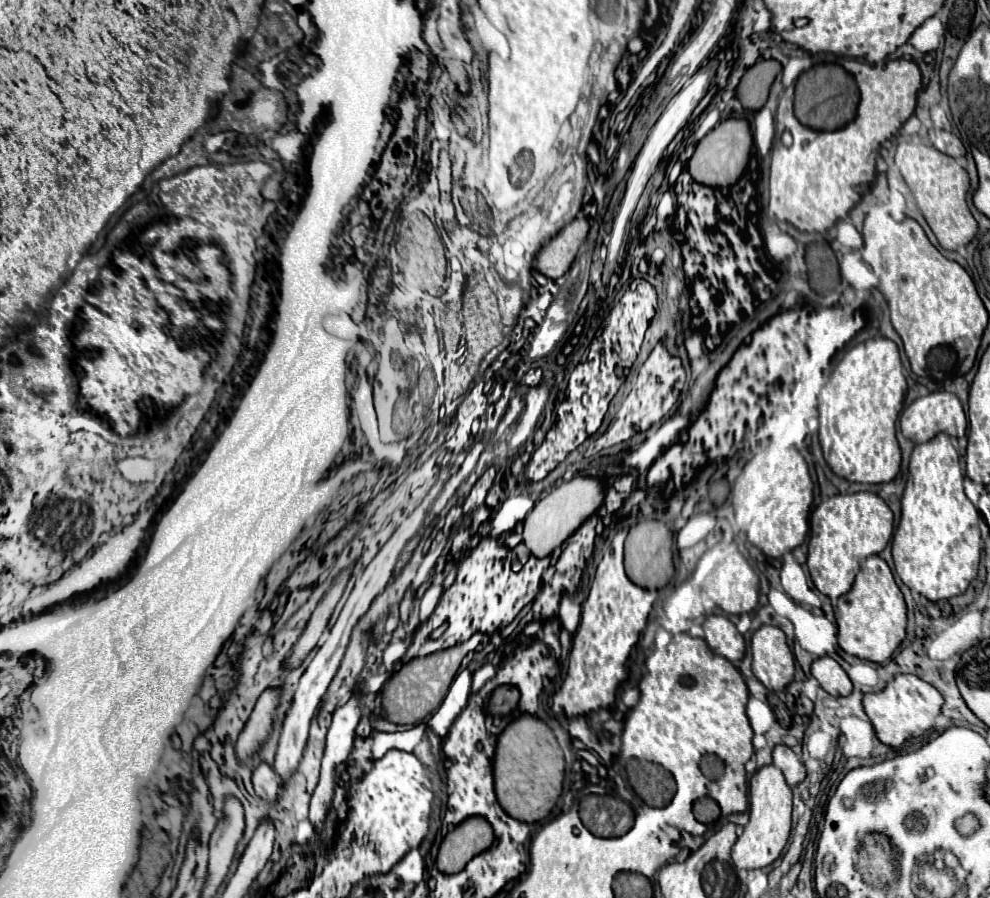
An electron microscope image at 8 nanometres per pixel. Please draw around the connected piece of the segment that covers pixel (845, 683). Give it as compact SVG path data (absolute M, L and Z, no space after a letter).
M829 656L817 658L811 664L811 674L821 684L821 688L831 696L849 696L853 690L853 684L845 670Z

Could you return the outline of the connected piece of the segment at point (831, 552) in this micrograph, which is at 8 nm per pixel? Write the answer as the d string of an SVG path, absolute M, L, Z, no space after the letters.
M873 492L857 494L835 494L821 502L809 522L809 552L807 568L815 588L837 602L839 596L847 594L853 586L859 562L871 554L879 554L893 534L893 512Z

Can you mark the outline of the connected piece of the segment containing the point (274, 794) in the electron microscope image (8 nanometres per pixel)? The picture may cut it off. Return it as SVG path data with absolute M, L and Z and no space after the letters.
M261 762L253 770L253 786L261 798L267 798L267 800L279 798L279 780L273 766L269 766L267 762Z

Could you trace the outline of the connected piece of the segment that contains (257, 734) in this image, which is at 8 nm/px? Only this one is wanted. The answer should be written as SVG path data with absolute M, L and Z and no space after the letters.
M267 690L267 694L259 698L243 734L237 740L237 756L241 760L247 760L253 752L257 752L263 740L267 738L277 708L277 700L279 700L279 690Z

